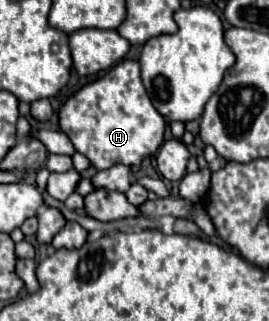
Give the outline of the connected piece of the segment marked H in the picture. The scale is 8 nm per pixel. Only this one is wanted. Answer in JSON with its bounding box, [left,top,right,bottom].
[59,59,165,171]

